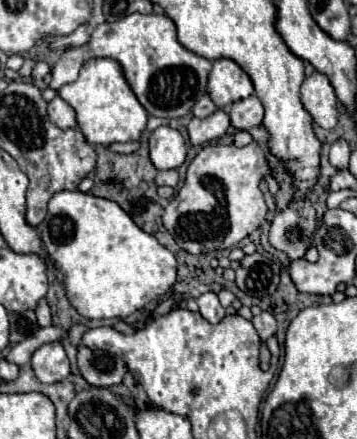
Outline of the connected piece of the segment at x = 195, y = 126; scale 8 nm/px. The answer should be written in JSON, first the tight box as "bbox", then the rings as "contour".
{"bbox":[187,108,231,146],"contour":[[[217,108],[213,114],[209,114],[209,118],[191,118],[191,122],[187,126],[191,144],[197,146],[197,144],[223,136],[225,130],[229,128],[229,124],[231,124],[229,114],[221,108]]]}

